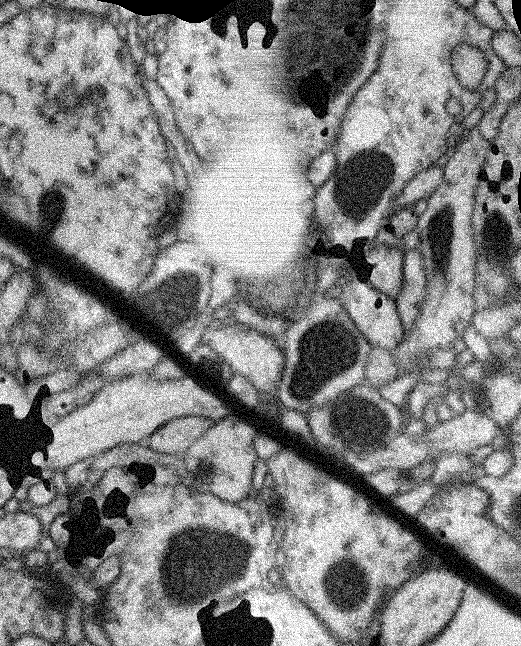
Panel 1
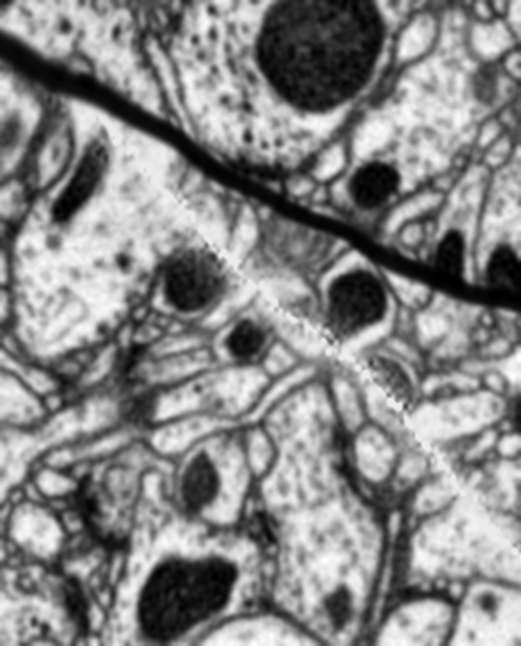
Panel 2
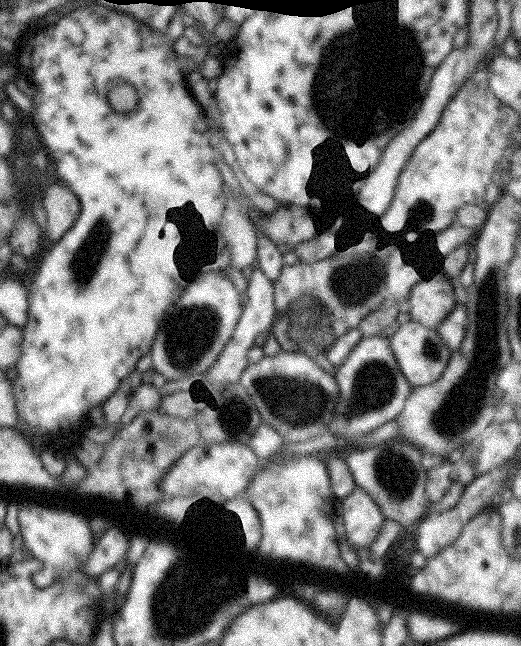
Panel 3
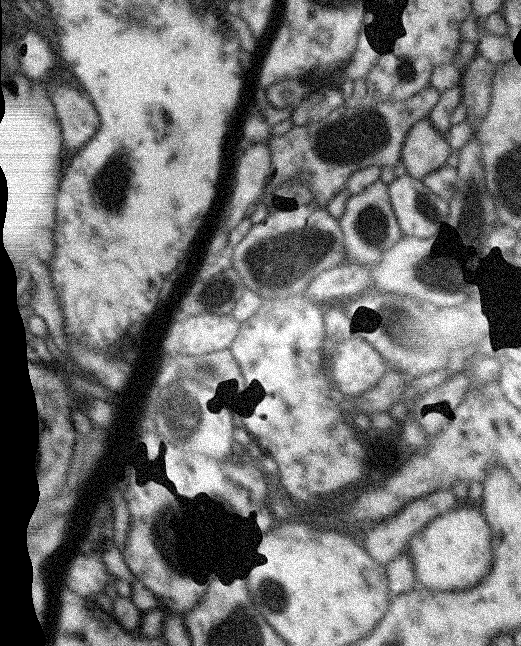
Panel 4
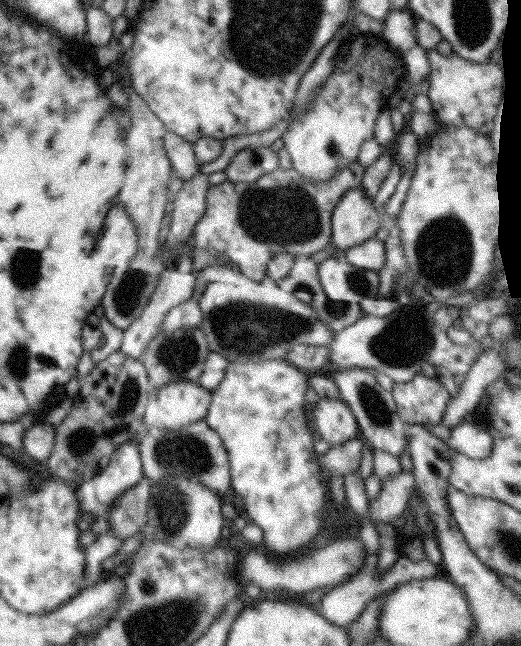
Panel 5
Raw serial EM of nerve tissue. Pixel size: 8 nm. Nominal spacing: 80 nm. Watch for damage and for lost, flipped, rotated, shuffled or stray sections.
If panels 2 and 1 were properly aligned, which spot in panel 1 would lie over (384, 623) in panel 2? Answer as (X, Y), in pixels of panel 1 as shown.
(392, 597)

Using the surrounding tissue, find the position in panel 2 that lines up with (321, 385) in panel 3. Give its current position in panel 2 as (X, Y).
(307, 292)

